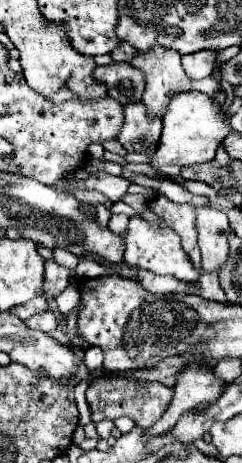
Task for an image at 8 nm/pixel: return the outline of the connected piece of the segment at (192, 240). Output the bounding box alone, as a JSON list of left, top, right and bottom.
[147,194,199,270]

